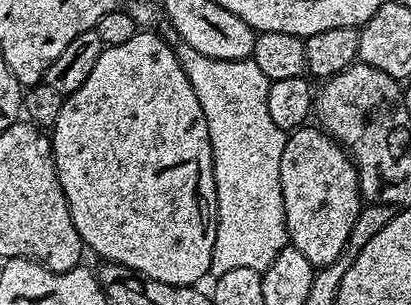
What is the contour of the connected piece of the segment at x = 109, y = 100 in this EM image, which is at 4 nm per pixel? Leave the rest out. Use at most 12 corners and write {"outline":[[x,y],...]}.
{"outline":[[157,32],[104,47],[51,141],[86,251],[210,273],[207,116]]}

